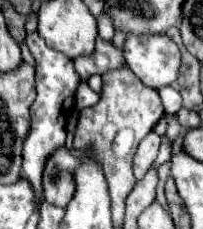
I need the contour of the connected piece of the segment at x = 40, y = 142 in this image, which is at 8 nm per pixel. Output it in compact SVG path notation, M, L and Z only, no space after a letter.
M38 32L26 36L26 46L30 48L30 54L36 62L36 100L30 106L30 132L24 140L22 172L24 178L28 178L28 182L36 190L36 198L42 202L42 162L46 162L46 154L52 154L66 140L64 126L74 106L74 92L78 88L80 78L74 68L74 62L62 52L50 50Z

